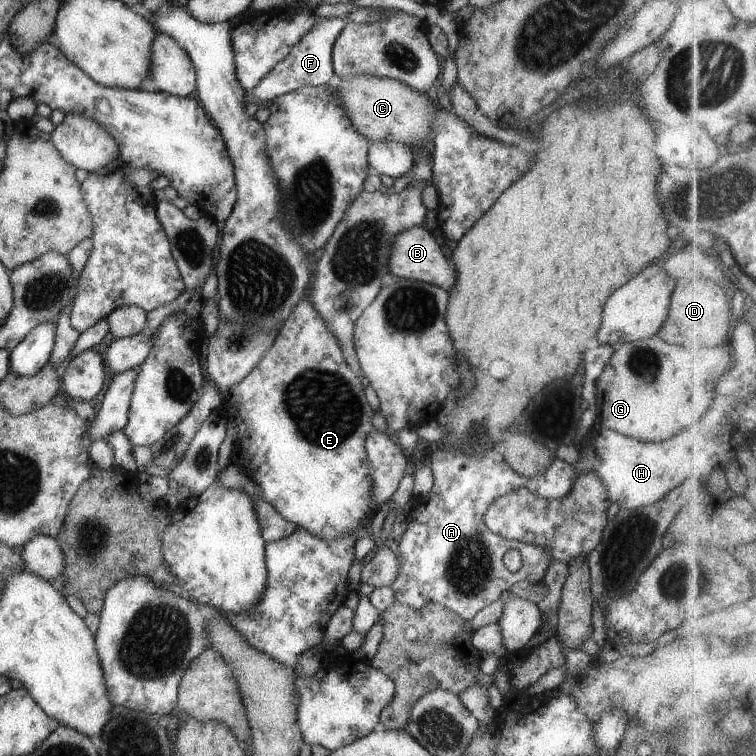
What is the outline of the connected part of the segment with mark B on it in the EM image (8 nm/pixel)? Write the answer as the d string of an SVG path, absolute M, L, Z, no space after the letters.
M412 226L400 232L392 244L392 254L388 258L389 274L410 281L428 283L449 290L456 284L456 272L444 257L433 232L421 226Z

